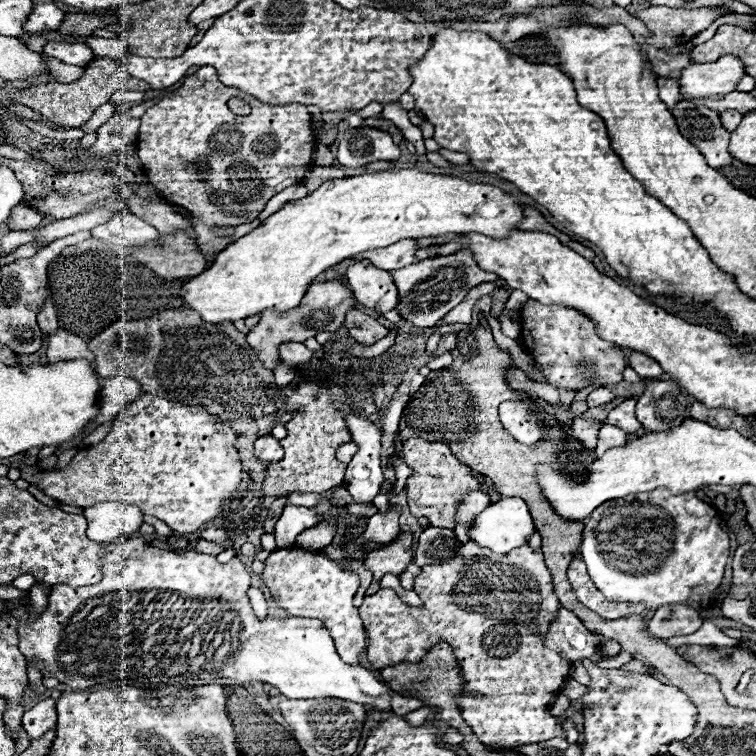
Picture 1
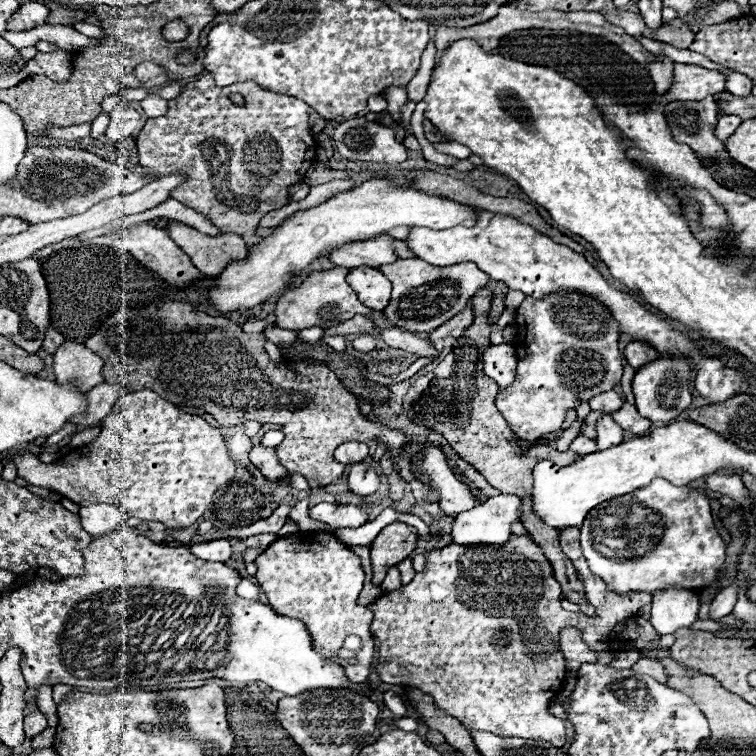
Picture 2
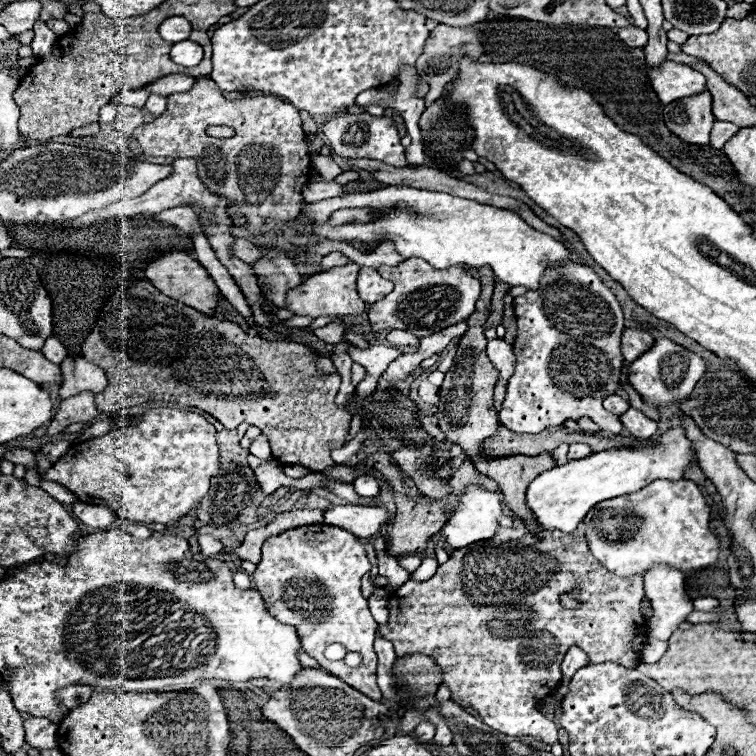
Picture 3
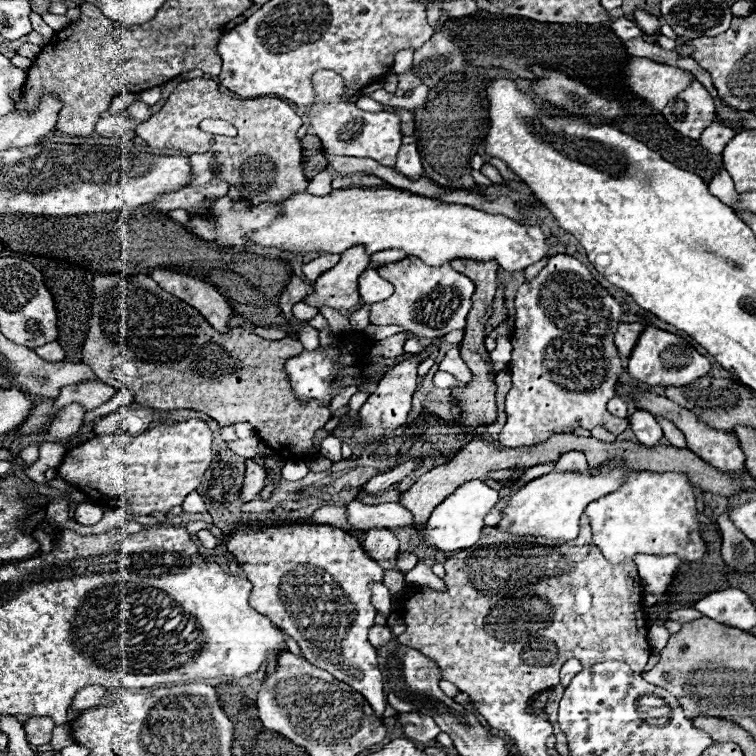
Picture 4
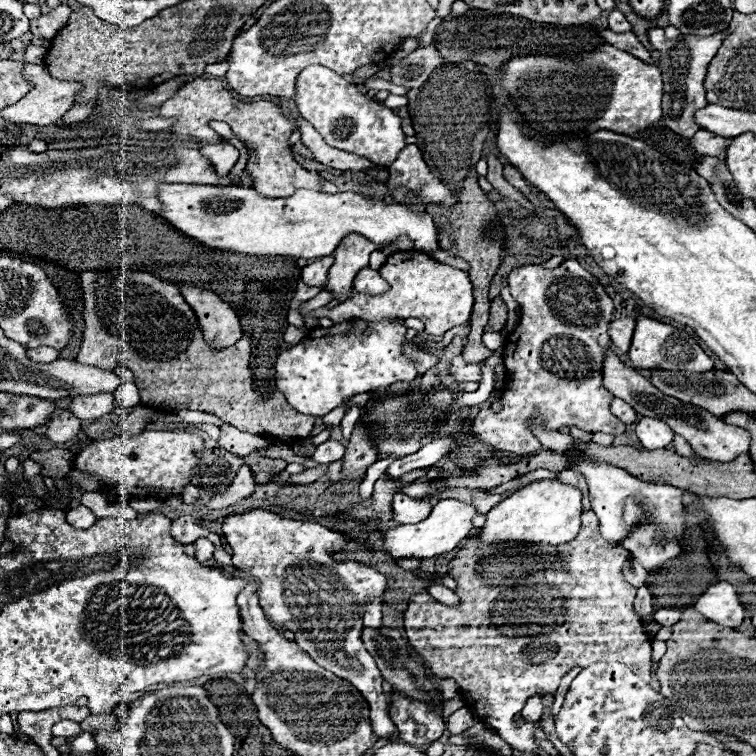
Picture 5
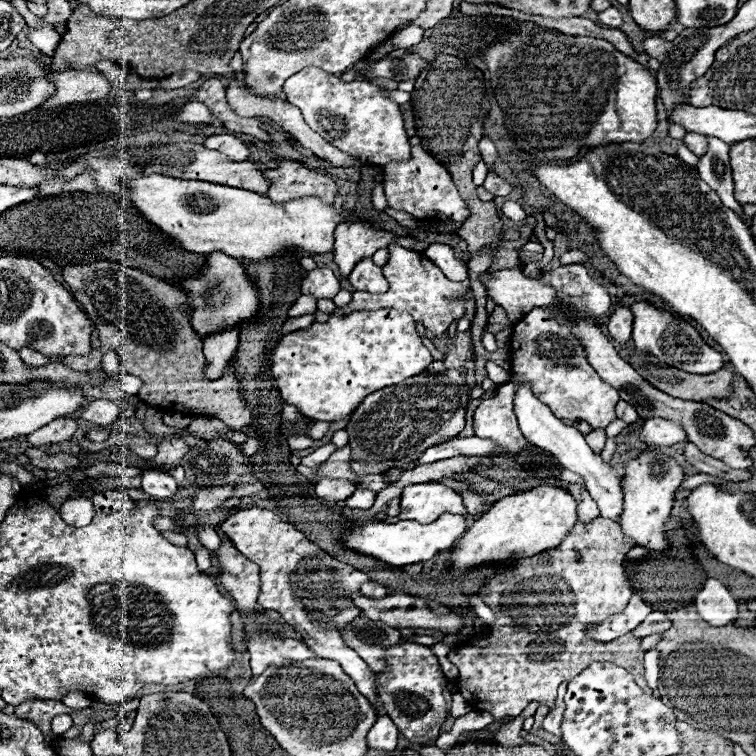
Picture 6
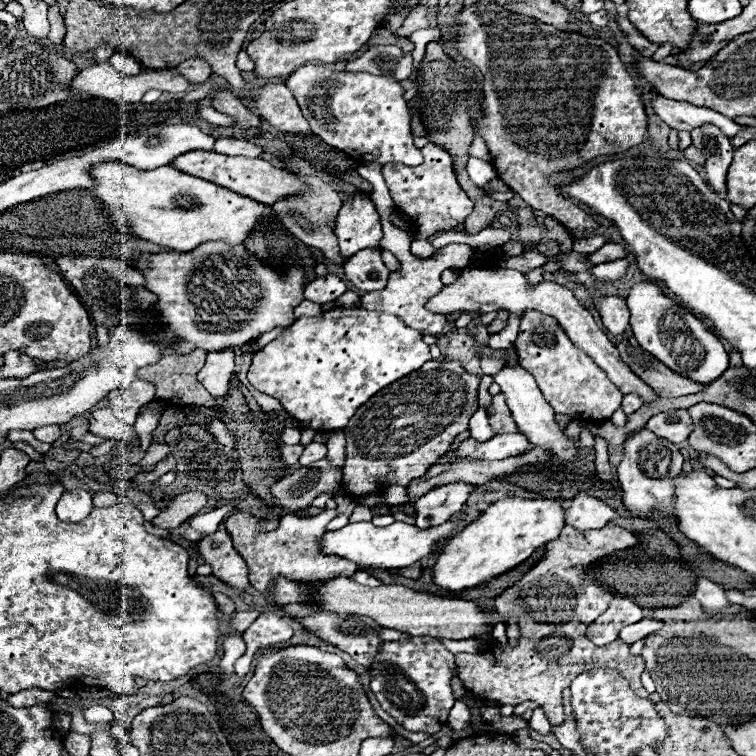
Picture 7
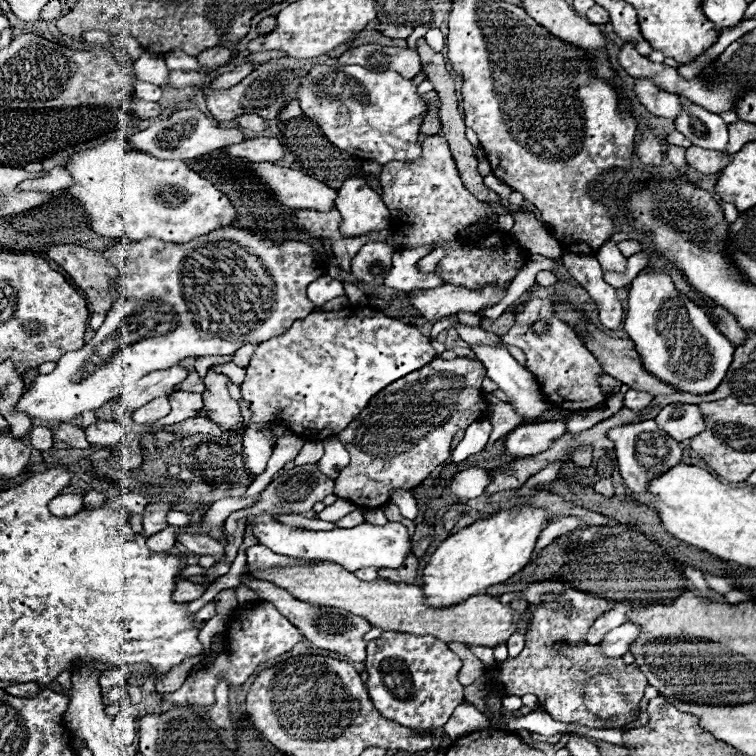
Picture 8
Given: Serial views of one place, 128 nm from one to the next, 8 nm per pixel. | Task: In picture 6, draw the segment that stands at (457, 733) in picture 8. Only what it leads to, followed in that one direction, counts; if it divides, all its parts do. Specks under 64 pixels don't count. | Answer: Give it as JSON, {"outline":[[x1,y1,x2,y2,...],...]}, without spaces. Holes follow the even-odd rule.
{"outline":[[454,694,454,698,452,698,452,708,450,708,450,716,456,720,456,718,460,718,460,716,464,716,464,714,468,714,472,708,470,708,470,704,464,700,464,696,462,694]]}

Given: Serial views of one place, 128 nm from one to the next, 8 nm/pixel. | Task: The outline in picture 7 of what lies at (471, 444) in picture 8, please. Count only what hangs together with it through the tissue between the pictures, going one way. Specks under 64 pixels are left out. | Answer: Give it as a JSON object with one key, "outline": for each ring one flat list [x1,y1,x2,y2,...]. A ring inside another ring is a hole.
{"outline":[[480,408,470,418,470,438,474,438,476,442,484,442,484,440,488,440,492,436,494,436,494,432,492,432,490,422,488,422,488,412,484,408]]}

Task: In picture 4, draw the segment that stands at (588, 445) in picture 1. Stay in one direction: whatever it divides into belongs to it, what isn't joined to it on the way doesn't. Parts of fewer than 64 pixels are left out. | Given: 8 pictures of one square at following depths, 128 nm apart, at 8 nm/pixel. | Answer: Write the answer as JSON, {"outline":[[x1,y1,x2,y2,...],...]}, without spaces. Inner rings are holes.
{"outline":[[570,452,570,454,564,454,564,456,556,462,554,472,578,472,578,474,588,474,590,468,588,468,586,456,584,456,582,452]]}

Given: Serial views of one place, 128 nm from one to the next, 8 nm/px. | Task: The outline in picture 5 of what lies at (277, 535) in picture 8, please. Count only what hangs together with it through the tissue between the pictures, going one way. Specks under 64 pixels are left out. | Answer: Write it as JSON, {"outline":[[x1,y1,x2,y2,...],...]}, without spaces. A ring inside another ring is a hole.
{"outline":[[440,500,434,506,434,512,430,518,418,524,398,524,394,528,384,528,382,530,382,540,384,540,384,550,394,558,434,558,438,554,450,552,456,548,460,540,464,540,470,530,472,530,472,518,476,510,470,504,458,502,458,500]]}

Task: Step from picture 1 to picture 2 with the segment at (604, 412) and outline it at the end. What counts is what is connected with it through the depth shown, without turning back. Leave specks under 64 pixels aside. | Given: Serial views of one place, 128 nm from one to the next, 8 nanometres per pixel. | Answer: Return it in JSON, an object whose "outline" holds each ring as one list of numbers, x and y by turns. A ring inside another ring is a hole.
{"outline":[[592,412,592,414,588,416,588,420,586,420,586,424,580,426,580,434,582,434,582,436,588,436,588,438,592,438,592,440,596,440,594,424,596,424,598,418,600,418,600,412]]}

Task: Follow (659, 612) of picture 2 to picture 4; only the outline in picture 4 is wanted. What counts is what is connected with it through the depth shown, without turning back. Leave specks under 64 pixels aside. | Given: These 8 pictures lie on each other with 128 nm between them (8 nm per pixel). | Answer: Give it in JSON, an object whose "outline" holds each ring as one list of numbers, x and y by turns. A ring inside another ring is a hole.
{"outline":[[636,554,634,558,644,590,656,594,658,606,664,606,664,594,670,586,672,574,676,572,680,560,678,556,656,556,656,554],[654,624,650,630,648,630,648,640,650,640,650,646,652,646,652,652,660,654,668,642,670,634,666,632,666,628,662,624]]}

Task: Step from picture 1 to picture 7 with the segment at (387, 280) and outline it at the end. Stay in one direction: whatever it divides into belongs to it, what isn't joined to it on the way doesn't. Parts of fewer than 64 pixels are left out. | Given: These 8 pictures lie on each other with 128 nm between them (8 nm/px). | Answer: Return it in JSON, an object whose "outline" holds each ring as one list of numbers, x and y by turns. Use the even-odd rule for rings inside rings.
{"outline":[[382,248,360,250,344,264,346,278,364,292,382,290,390,276,390,270,384,266]]}

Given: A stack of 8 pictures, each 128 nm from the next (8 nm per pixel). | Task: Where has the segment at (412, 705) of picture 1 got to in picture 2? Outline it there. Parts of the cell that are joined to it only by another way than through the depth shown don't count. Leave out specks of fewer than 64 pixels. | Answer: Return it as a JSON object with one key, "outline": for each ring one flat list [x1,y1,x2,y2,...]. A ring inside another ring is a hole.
{"outline":[[388,690,386,694,384,694,384,704,400,718,400,716,404,716,404,700,400,698,400,696,396,696,392,690]]}

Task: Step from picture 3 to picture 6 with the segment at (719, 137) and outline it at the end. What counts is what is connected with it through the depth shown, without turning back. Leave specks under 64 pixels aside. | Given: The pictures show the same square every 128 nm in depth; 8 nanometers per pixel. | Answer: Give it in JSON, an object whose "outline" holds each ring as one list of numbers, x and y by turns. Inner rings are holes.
{"outline":[[686,134,684,136,684,144,690,148,690,152,694,152,698,158,706,152,708,148,708,142,706,142,706,136,702,134]]}

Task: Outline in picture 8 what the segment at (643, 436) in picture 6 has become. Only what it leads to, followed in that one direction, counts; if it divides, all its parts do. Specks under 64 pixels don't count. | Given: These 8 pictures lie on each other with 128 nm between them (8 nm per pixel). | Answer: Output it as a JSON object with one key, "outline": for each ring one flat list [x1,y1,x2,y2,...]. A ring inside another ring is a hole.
{"outline":[[674,402,662,408,662,412,656,416,656,422,664,432,668,432,678,442,694,438,696,434,700,434,700,430,706,428,704,416,700,414,698,406,680,404,680,402]]}

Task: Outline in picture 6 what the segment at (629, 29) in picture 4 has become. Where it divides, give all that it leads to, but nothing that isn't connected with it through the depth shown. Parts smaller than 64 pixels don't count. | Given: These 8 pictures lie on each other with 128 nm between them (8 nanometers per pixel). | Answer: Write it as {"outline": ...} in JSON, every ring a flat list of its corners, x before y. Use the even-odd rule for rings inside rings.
{"outline":[[608,8,604,12,598,12,598,22,606,24,610,28,618,28,622,24,622,14,616,8]]}

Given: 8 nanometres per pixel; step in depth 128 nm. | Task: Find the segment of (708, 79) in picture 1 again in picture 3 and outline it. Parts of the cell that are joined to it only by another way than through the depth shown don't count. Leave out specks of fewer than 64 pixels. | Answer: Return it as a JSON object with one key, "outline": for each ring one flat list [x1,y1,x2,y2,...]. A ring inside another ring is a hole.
{"outline":[[664,62,662,66,648,66,648,80,656,96,662,104,670,104,672,100,680,100,686,96,694,96,706,90,706,78,684,64]]}

